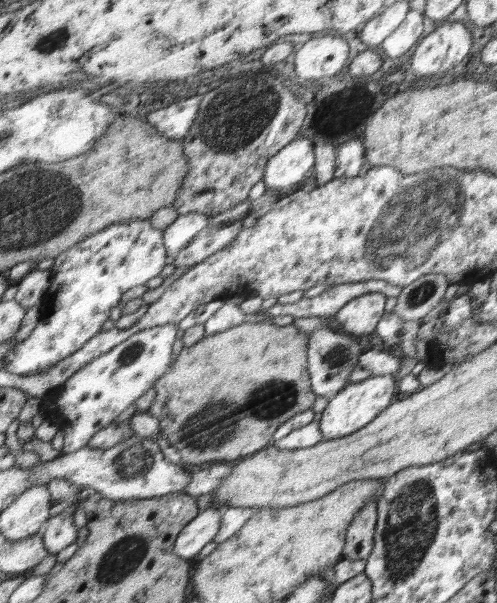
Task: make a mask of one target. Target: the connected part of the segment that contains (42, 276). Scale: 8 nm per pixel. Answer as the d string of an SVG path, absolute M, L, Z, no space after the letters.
M34 269L19 286L16 300L26 308L43 307L43 299L50 294L52 287L52 269Z

